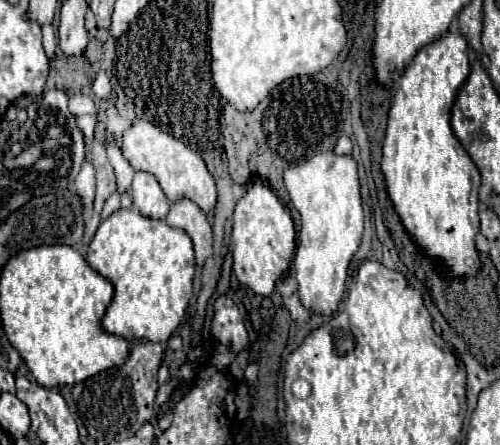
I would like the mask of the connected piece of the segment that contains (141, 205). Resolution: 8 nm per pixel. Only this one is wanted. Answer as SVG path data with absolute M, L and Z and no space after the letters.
M137 172L133 178L133 206L147 218L153 220L165 220L165 214L169 212L169 200L165 192L161 190L157 178L149 172Z

